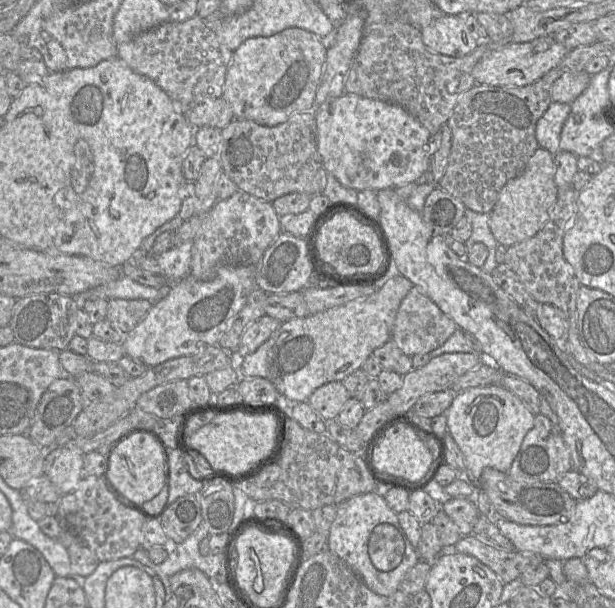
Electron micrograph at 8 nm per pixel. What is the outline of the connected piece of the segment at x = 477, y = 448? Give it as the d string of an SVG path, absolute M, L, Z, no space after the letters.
M492 384L456 393L446 411L446 417L447 432L464 457L463 477L478 486L478 480L485 468L508 473L524 437L534 426L536 415L511 391L499 384Z

